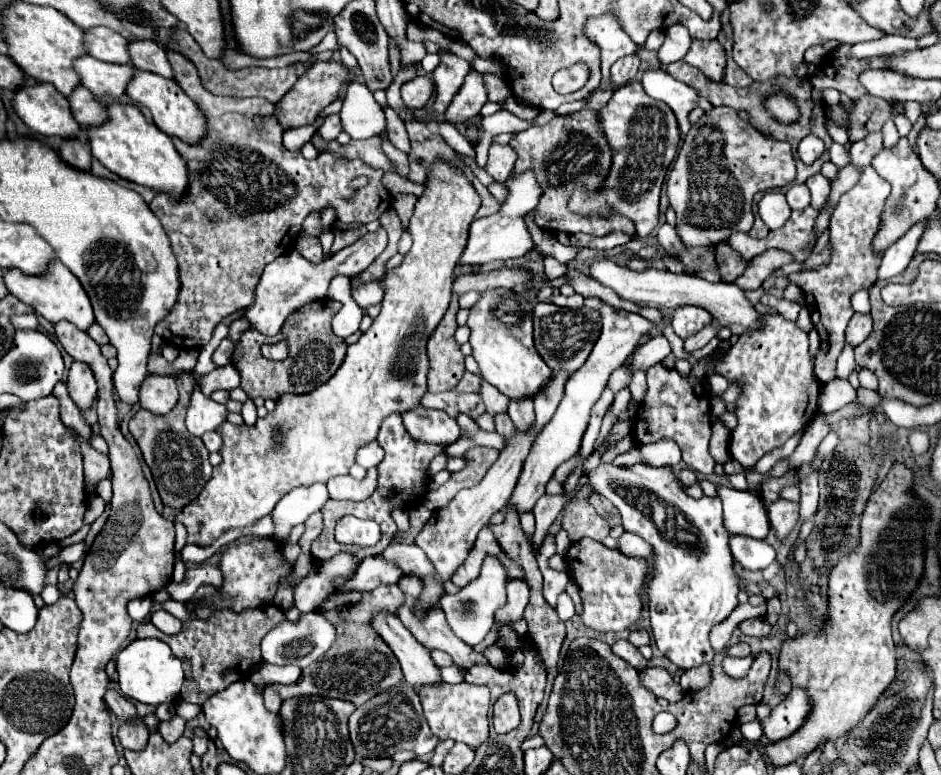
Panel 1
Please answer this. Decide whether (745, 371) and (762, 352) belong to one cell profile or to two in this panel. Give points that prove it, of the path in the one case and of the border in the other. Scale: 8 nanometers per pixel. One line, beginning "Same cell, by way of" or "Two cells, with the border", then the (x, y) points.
Same cell, by way of (753, 358)

